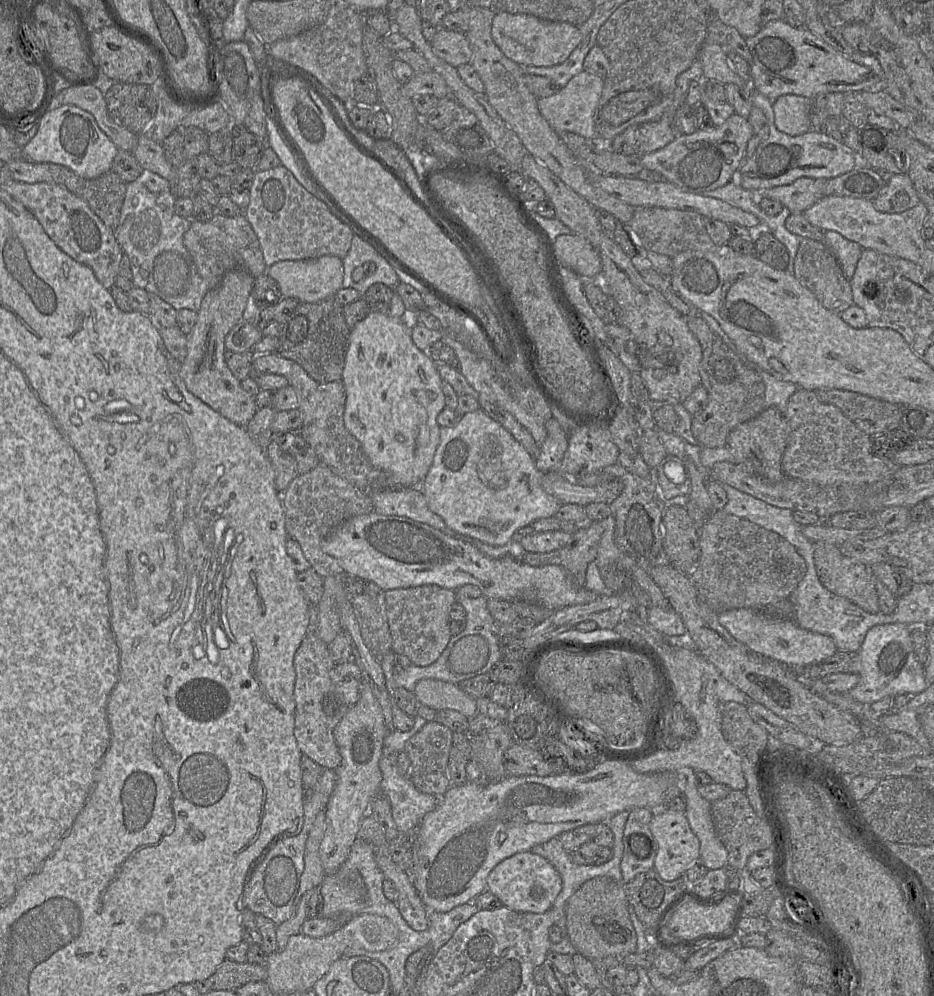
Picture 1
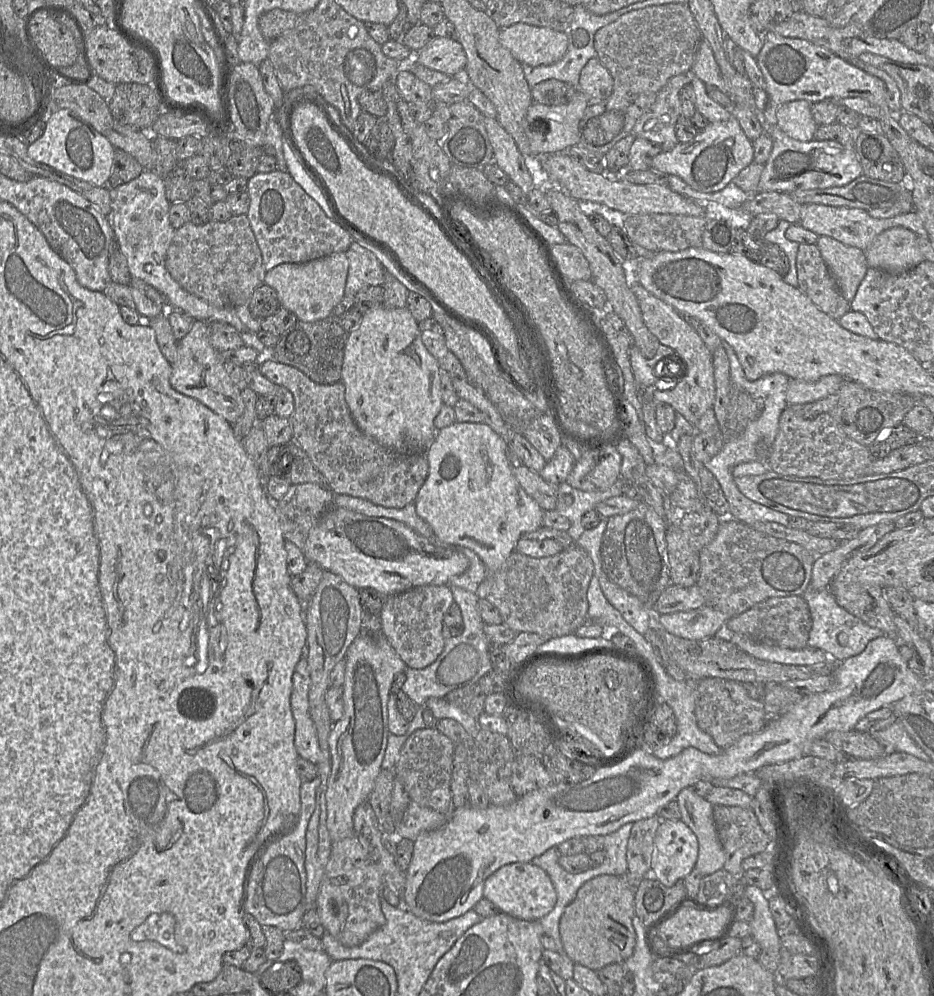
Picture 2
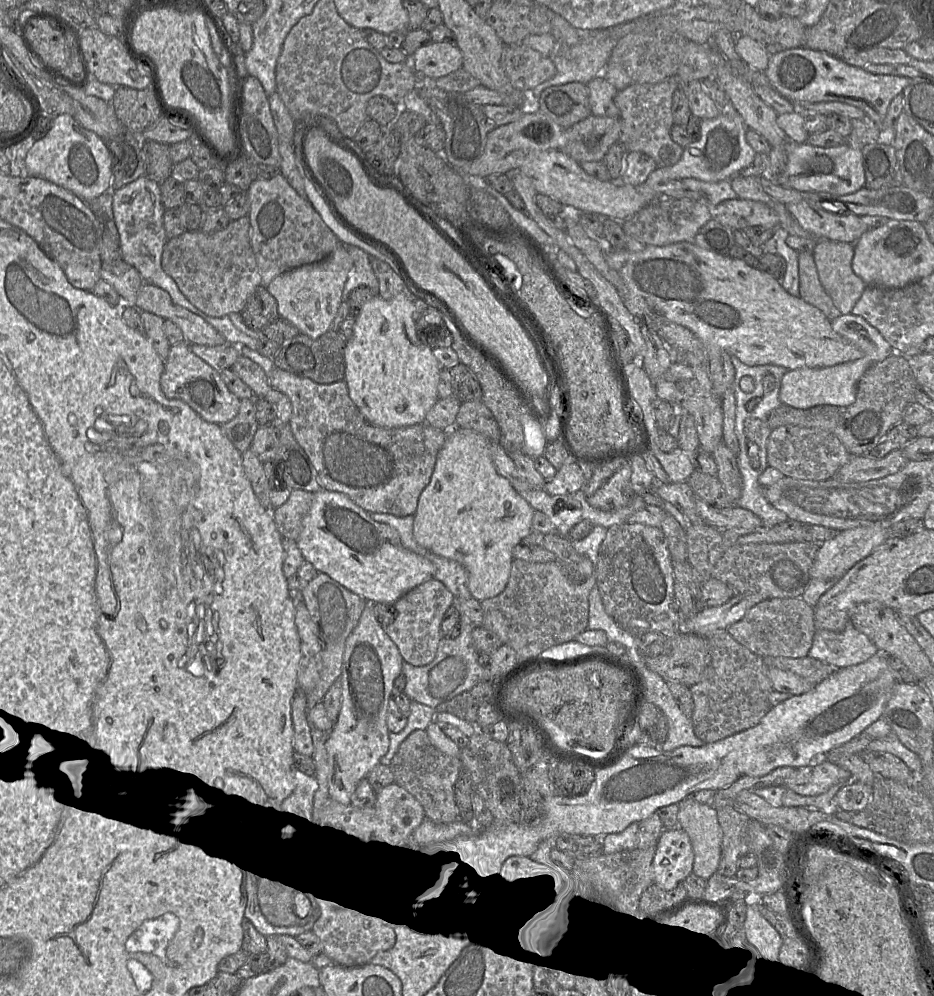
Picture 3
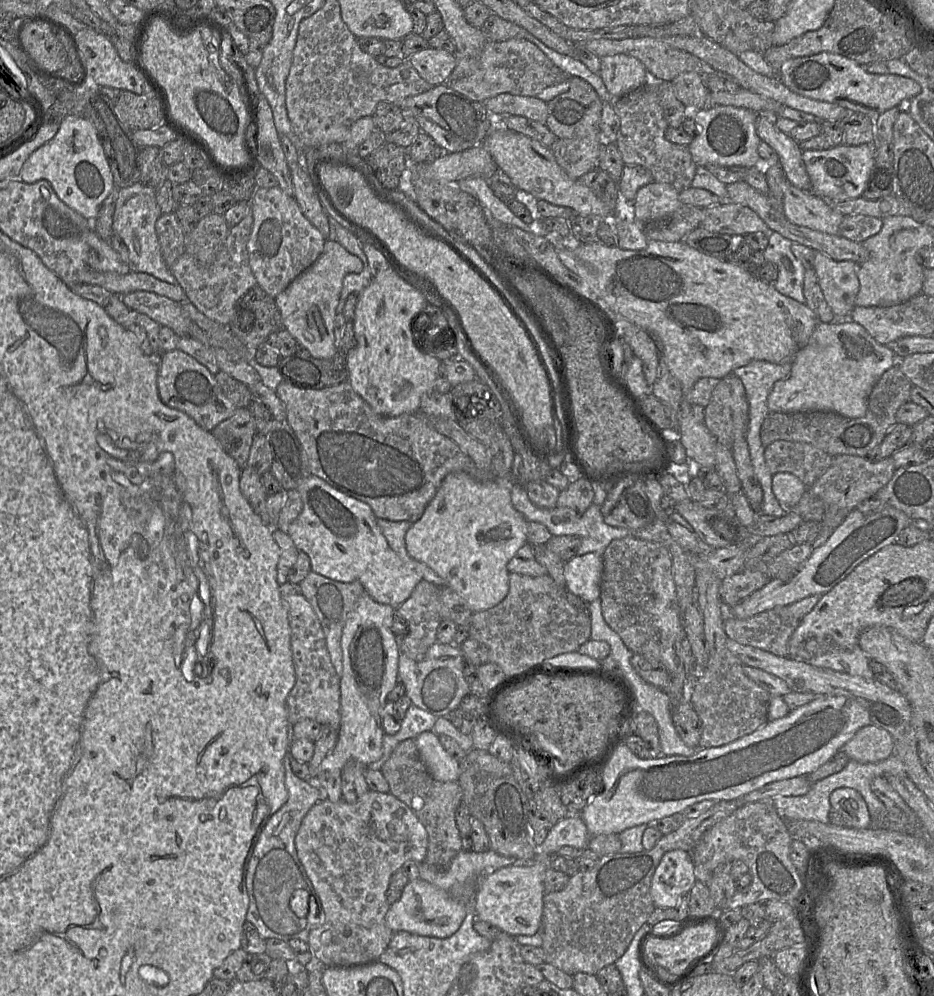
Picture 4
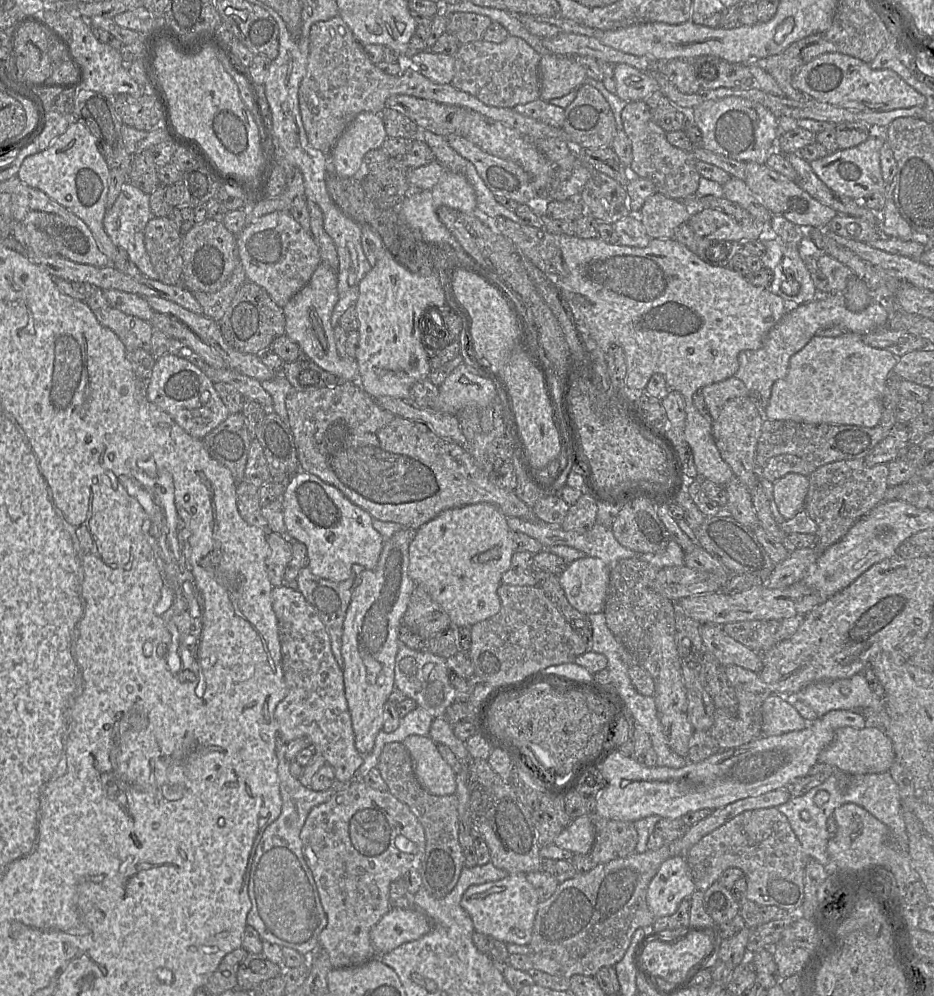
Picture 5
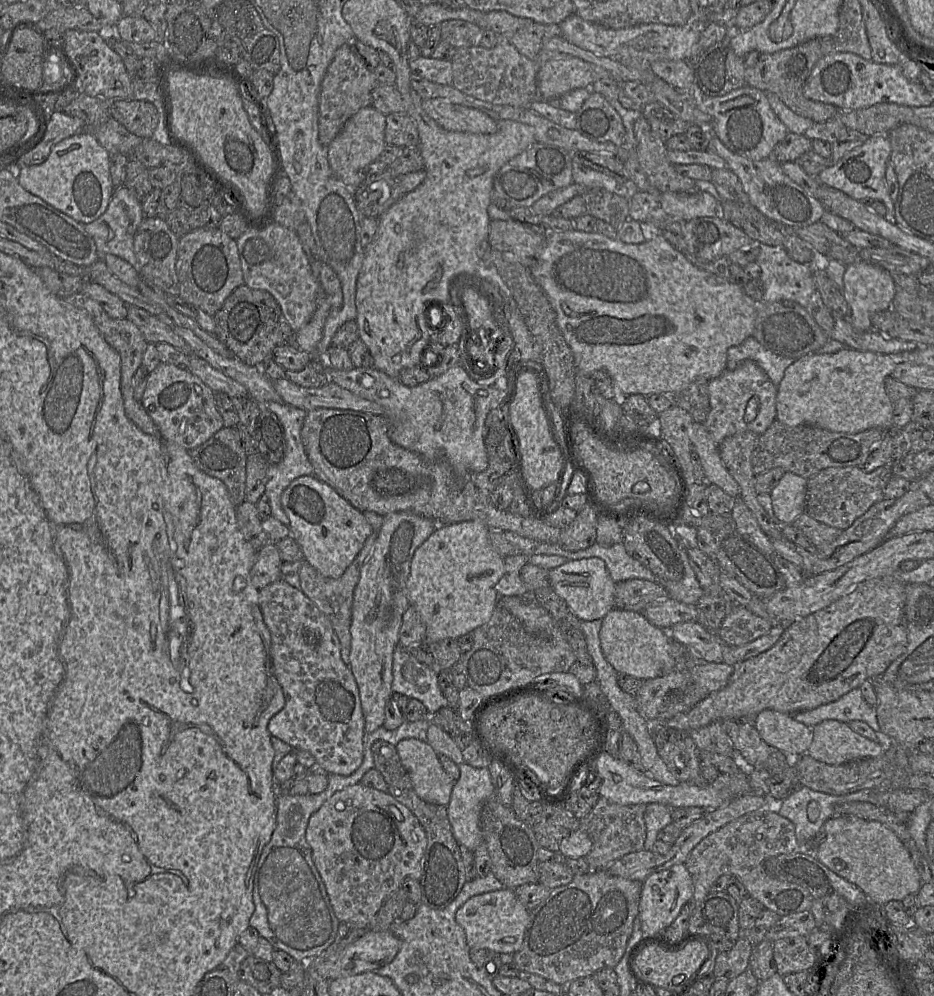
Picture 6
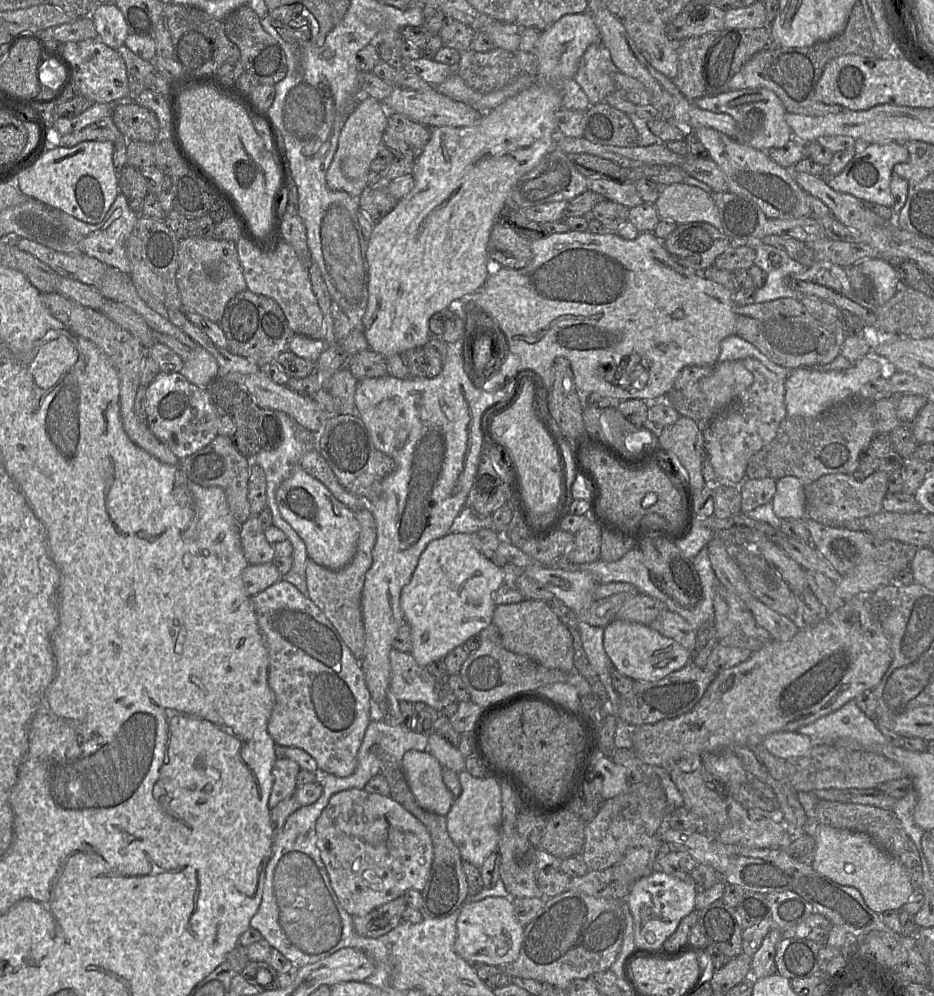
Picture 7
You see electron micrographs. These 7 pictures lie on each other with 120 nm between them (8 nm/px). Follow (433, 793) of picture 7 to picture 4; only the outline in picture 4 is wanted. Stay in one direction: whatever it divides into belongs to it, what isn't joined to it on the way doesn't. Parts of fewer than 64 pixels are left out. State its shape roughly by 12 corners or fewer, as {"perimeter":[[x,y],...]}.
{"perimeter":[[439,735],[415,738],[420,758],[440,782],[459,779],[459,762]]}

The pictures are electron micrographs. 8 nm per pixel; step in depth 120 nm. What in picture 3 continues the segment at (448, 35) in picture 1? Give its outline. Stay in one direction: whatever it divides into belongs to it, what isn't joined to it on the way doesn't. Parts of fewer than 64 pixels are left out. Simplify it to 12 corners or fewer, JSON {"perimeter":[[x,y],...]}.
{"perimeter":[[431,42],[409,59],[418,77],[434,81],[462,67],[461,50]]}

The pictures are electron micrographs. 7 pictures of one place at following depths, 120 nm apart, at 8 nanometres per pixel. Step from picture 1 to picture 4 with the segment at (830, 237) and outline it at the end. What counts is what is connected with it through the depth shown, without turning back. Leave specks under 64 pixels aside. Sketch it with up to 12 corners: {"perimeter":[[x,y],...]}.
{"perimeter":[[822,252],[814,270],[835,315],[851,314],[860,290],[858,266]]}

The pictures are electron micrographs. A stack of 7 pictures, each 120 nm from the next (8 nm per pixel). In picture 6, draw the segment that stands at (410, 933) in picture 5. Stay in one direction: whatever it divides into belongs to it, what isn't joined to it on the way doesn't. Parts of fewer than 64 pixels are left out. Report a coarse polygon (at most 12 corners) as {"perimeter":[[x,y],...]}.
{"perimeter":[[368,931],[344,949],[326,980],[375,972],[394,959],[400,940]]}

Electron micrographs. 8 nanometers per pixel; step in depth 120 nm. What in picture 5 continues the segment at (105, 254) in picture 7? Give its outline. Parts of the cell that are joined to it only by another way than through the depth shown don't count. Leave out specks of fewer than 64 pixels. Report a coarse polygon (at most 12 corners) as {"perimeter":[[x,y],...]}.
{"perimeter":[[122,185],[104,230],[141,274],[159,280],[144,243],[150,195]]}

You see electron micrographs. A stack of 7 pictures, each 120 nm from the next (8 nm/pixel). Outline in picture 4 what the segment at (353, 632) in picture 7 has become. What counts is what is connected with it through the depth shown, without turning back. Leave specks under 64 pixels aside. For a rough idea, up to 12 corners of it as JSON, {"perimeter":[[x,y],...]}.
{"perimeter":[[310,571],[298,591],[320,621],[332,665],[343,672],[348,614],[365,592]]}

